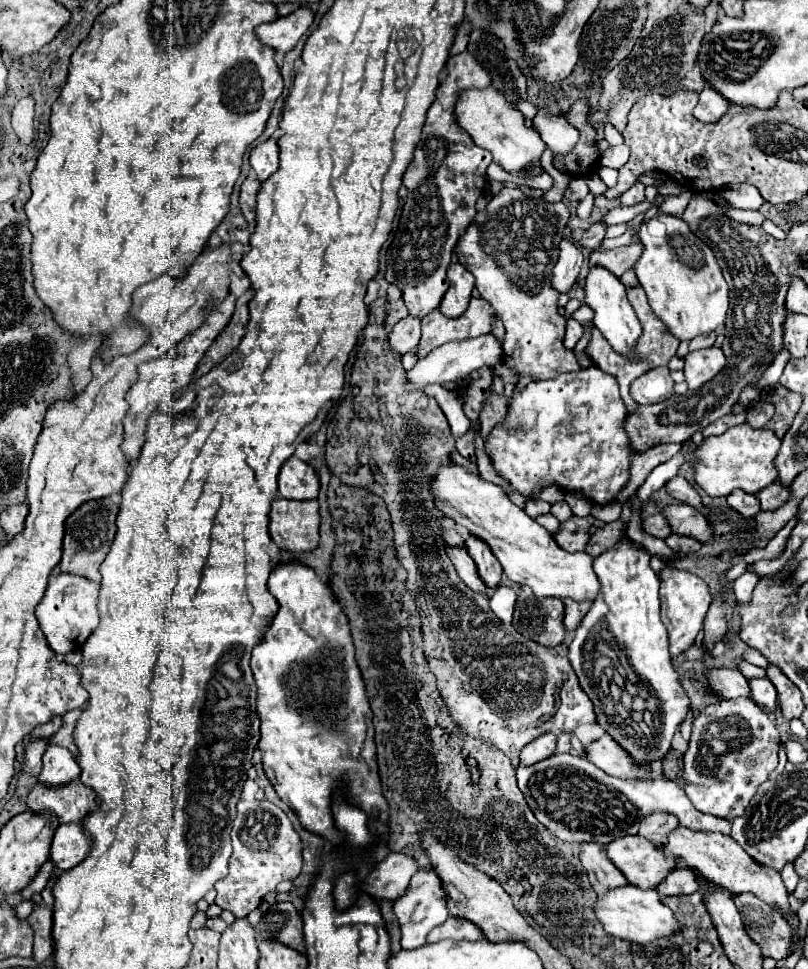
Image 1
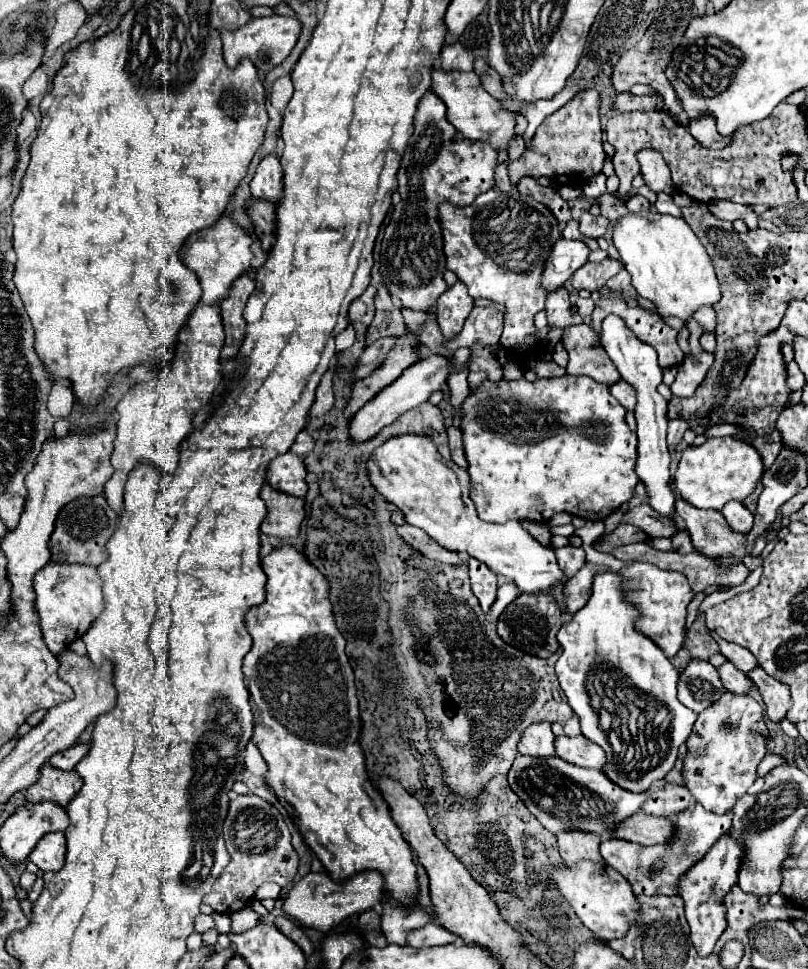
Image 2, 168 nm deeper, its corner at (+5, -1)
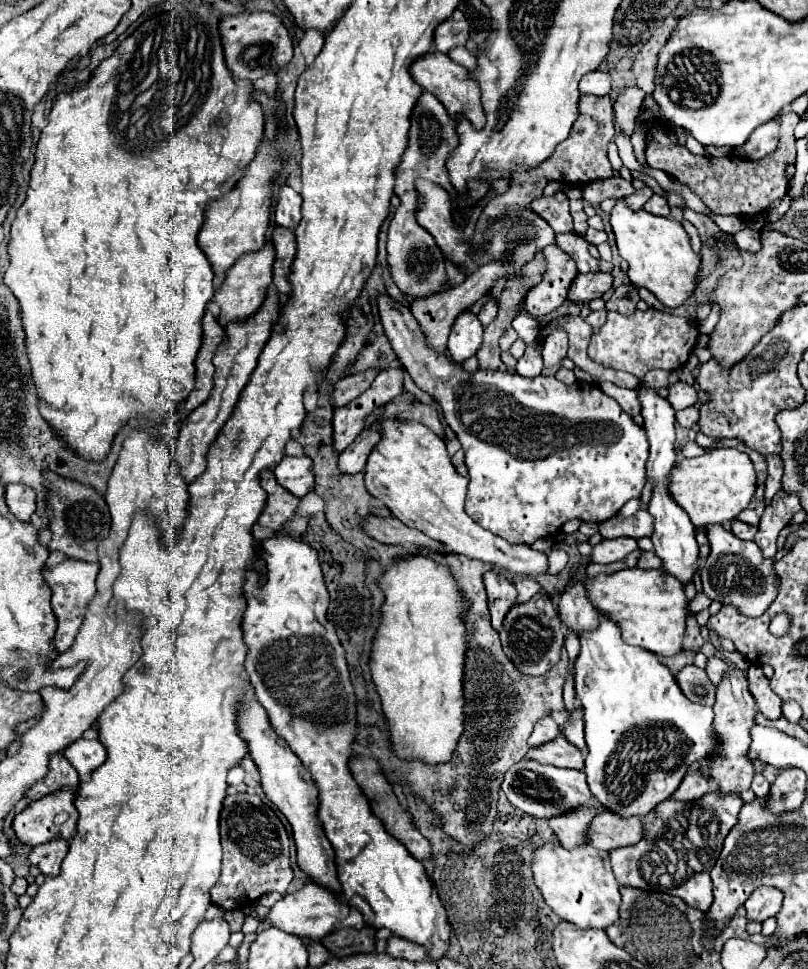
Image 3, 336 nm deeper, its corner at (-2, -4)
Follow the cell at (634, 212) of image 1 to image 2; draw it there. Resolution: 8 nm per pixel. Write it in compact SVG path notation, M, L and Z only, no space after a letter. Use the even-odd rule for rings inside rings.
M583 210L583 214L579 216L579 230L583 236L589 236L589 238L599 238L607 232L607 228L611 226L609 218L605 216L593 216L589 210Z

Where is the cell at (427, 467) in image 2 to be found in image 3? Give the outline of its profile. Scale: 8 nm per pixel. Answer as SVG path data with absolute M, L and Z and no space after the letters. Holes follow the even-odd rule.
M382 407L374 409L366 417L364 429L370 429L372 425L380 425L382 437L368 457L364 481L368 493L380 499L392 511L394 517L398 517L404 525L418 529L428 537L444 543L452 553L486 561L530 577L546 573L544 553L534 551L528 545L512 545L502 537L488 533L466 515L464 499L468 479L456 473L446 453L444 439L440 439L422 423L382 417Z

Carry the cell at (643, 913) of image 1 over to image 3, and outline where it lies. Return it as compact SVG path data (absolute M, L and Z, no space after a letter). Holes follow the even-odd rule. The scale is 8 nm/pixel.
M552 839L532 853L532 873L546 905L562 921L574 923L580 929L606 929L616 921L620 907L620 883L612 873L608 853L590 845L564 849L558 839Z

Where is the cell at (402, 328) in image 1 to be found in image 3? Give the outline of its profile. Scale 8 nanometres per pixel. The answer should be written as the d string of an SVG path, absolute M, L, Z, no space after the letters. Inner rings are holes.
M376 369L362 371L358 375L346 375L340 381L336 381L334 391L332 391L332 405L334 407L344 407L350 401L354 401L358 395L362 395L378 375Z

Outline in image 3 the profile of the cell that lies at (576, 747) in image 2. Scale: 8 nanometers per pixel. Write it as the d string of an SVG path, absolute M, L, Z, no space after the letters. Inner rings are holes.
M556 737L544 745L532 747L526 753L528 759L544 763L544 765L554 765L554 767L566 767L566 769L584 769L584 755L580 749L574 745L568 745L564 737Z

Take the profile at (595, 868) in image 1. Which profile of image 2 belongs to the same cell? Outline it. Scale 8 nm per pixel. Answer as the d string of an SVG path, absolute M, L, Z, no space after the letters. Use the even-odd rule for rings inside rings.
M557 834L559 852L569 866L573 866L577 860L591 860L593 864L603 864L603 858L599 854L599 842L601 838L597 834Z

